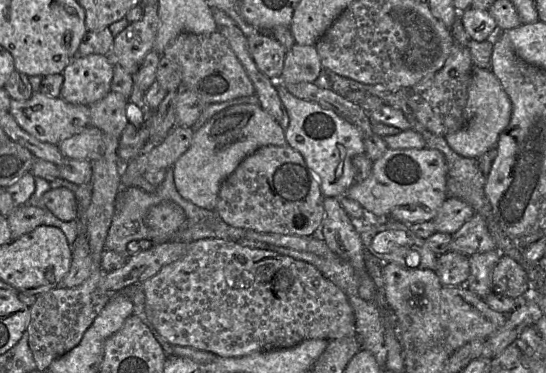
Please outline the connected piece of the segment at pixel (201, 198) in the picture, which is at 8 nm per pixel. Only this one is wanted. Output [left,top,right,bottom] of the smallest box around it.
[173,105,286,210]

